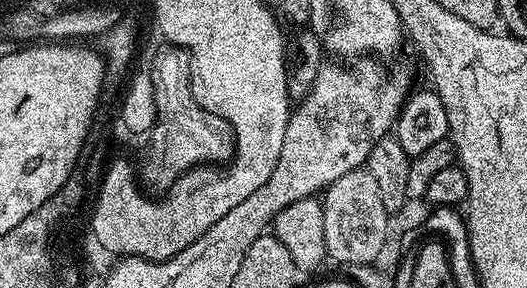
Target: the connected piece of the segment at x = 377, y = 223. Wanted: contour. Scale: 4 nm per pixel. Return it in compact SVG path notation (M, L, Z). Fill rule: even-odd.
M364 167L340 175L321 194L320 202L324 215L324 243L327 258L339 261L343 267L360 264L366 258L375 258L382 244L383 226L391 218L380 199L376 179Z

